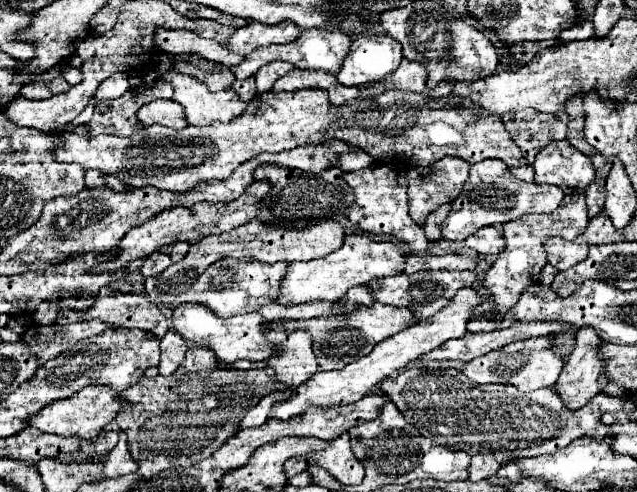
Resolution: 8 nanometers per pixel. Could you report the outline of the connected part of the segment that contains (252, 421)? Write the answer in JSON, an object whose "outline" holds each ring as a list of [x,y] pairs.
{"outline":[[[289,387],[287,391],[279,391],[279,393],[273,393],[273,395],[267,395],[265,399],[261,399],[259,405],[255,405],[253,409],[249,409],[249,411],[245,413],[245,417],[239,421],[237,431],[245,429],[245,427],[257,427],[257,425],[263,425],[263,423],[267,421],[267,411],[269,411],[271,403],[277,401],[277,399],[283,399],[283,397],[289,395],[291,391],[293,391],[293,387]]]}

